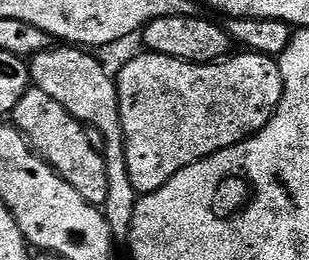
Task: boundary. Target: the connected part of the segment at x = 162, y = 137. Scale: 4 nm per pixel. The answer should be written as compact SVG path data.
M141 52L138 58L131 59L121 71L116 71L127 172L138 195L155 192L163 188L163 184L167 184L175 172L183 172L183 168L223 148L231 148L244 138L252 138L273 119L285 87L280 61L268 58L266 54L237 53L241 54L234 53L219 62L184 62L171 56Z

